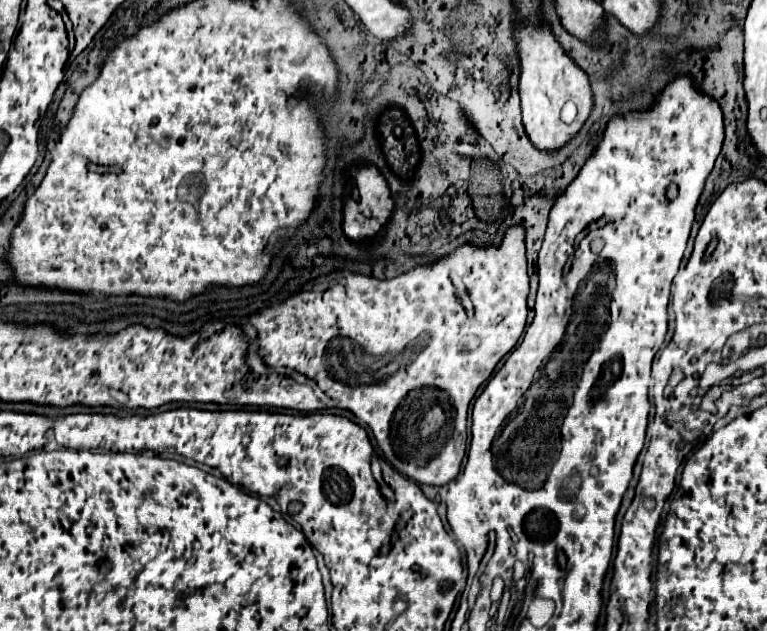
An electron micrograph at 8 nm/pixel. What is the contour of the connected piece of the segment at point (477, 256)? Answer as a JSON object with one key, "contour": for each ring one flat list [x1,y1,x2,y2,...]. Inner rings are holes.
{"contour":[[513,226,507,230,505,240,499,248,473,248,473,246,461,246,457,248,457,252,445,260,439,260,433,266,419,266,411,272,407,272,405,276,397,276,393,280,375,280,371,276,361,276,361,274,351,274,347,272,343,276,343,280,327,290,305,290,299,292,297,296,285,300,279,306,267,308,263,312,257,312,251,316,251,324,257,328,257,344,259,344,259,352,263,356,263,362,267,366,283,366,283,368,291,368,297,370,299,374,307,376,309,380,313,380,329,398,339,400,343,410,353,412,359,422,367,424,377,440,377,446,383,450,387,462,389,462,389,454,391,454,391,466,409,476,411,480,419,482,419,484,431,484,431,486,443,486,447,482,451,482,461,468,461,460,465,456,465,446,467,446,467,408,469,402,473,400,477,388,487,382,495,370,495,366,499,364,499,360,511,352,511,348,517,344,517,340,521,338,523,330,525,330,525,320,527,320,527,294,529,294,529,276,527,276,527,260,525,260,525,244,523,244,523,236,525,236,525,228,523,226],[453,276,459,276,467,288,467,294,471,298,471,304,475,308,473,318,469,318,463,310,463,306,457,302,455,296,455,286,451,282]]}

